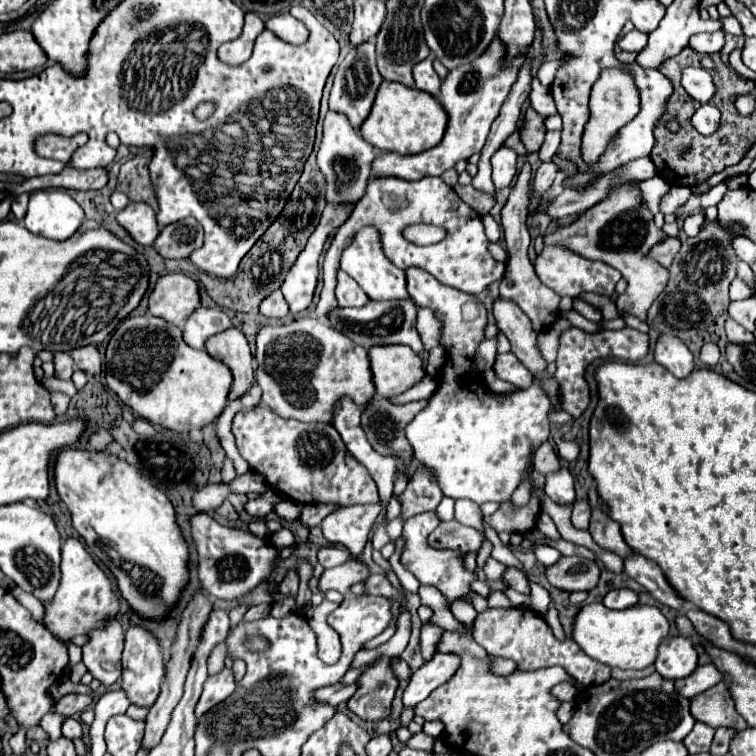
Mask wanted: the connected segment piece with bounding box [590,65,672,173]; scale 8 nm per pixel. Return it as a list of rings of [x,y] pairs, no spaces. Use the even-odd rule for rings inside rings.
[[[632,65],[632,73],[636,73],[636,85],[640,85],[640,97],[642,97],[640,113],[638,113],[636,121],[624,125],[624,129],[616,135],[616,141],[612,141],[612,145],[608,147],[608,153],[604,153],[604,157],[600,157],[600,163],[592,165],[590,169],[610,173],[610,171],[614,171],[616,167],[620,167],[626,161],[648,157],[650,151],[652,151],[652,147],[654,147],[654,143],[656,143],[654,129],[656,129],[658,121],[662,119],[662,115],[666,113],[666,103],[668,103],[668,99],[672,95],[672,83],[660,71],[640,69],[638,65]]]

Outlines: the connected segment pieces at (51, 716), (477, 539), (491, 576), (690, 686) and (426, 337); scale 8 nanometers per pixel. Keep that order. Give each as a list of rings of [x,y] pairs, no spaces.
[[[50,711],[46,713],[42,719],[40,719],[40,727],[50,735],[50,739],[58,739],[62,733],[60,733],[60,727],[62,727],[62,721],[64,717],[56,711]]]
[[[458,521],[440,523],[430,535],[428,545],[434,549],[452,549],[452,551],[478,551],[482,545],[482,535],[466,525],[460,525]]]
[[[488,559],[486,561],[486,565],[484,565],[484,573],[486,573],[486,579],[490,581],[490,583],[498,583],[498,581],[502,581],[500,577],[504,575],[504,571],[506,571],[506,565],[504,563],[500,563],[500,561],[496,561],[496,559]]]
[[[708,663],[708,665],[696,667],[696,671],[694,671],[690,677],[674,681],[674,687],[676,687],[676,691],[678,691],[682,697],[692,699],[692,697],[704,693],[706,689],[710,689],[712,685],[716,685],[716,683],[720,683],[720,681],[722,681],[722,673],[716,669],[716,665]]]
[[[422,307],[418,311],[418,333],[422,337],[422,343],[424,343],[424,349],[430,351],[434,347],[440,345],[440,337],[442,337],[442,323],[438,321],[436,313],[432,309],[426,309]]]

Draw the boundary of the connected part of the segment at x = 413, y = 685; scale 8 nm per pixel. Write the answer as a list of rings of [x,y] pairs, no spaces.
[[[436,653],[430,661],[426,661],[420,669],[414,671],[410,677],[402,701],[406,707],[414,707],[420,701],[424,701],[438,685],[446,683],[458,669],[460,659],[450,653]]]

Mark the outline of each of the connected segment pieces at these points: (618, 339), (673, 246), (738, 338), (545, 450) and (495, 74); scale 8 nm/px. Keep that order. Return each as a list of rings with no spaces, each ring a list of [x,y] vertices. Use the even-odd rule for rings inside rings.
[[[570,327],[564,331],[560,337],[558,347],[558,359],[556,359],[556,373],[554,379],[560,385],[560,407],[570,413],[572,417],[580,417],[582,411],[590,403],[590,391],[584,381],[584,369],[588,363],[594,359],[606,359],[606,357],[616,357],[622,361],[638,361],[648,353],[648,335],[638,333],[632,329],[624,331],[598,331],[598,333],[588,333],[577,327]]]
[[[666,237],[664,241],[656,243],[650,251],[648,251],[648,257],[658,261],[662,267],[668,267],[672,263],[672,257],[676,255],[676,249],[680,247],[680,241],[678,237]]]
[[[732,317],[726,319],[726,335],[728,335],[728,341],[732,343],[752,343],[754,341],[754,335],[746,331],[740,323],[736,323]]]
[[[544,441],[544,445],[540,445],[540,449],[536,449],[536,457],[534,457],[534,469],[548,475],[550,471],[558,471],[560,469],[560,459],[554,453],[554,447]]]
[[[492,41],[492,47],[484,51],[484,57],[472,61],[472,65],[462,65],[460,69],[452,69],[446,81],[440,87],[438,101],[448,113],[448,127],[444,139],[418,155],[400,155],[400,153],[378,153],[372,163],[372,177],[376,173],[392,173],[396,177],[418,181],[426,175],[442,175],[446,169],[452,169],[460,159],[468,159],[474,153],[480,153],[484,141],[488,137],[492,121],[498,117],[500,107],[510,93],[512,81],[516,81],[516,69],[524,63],[524,57],[516,57],[512,61],[512,69],[500,69],[500,41]]]

